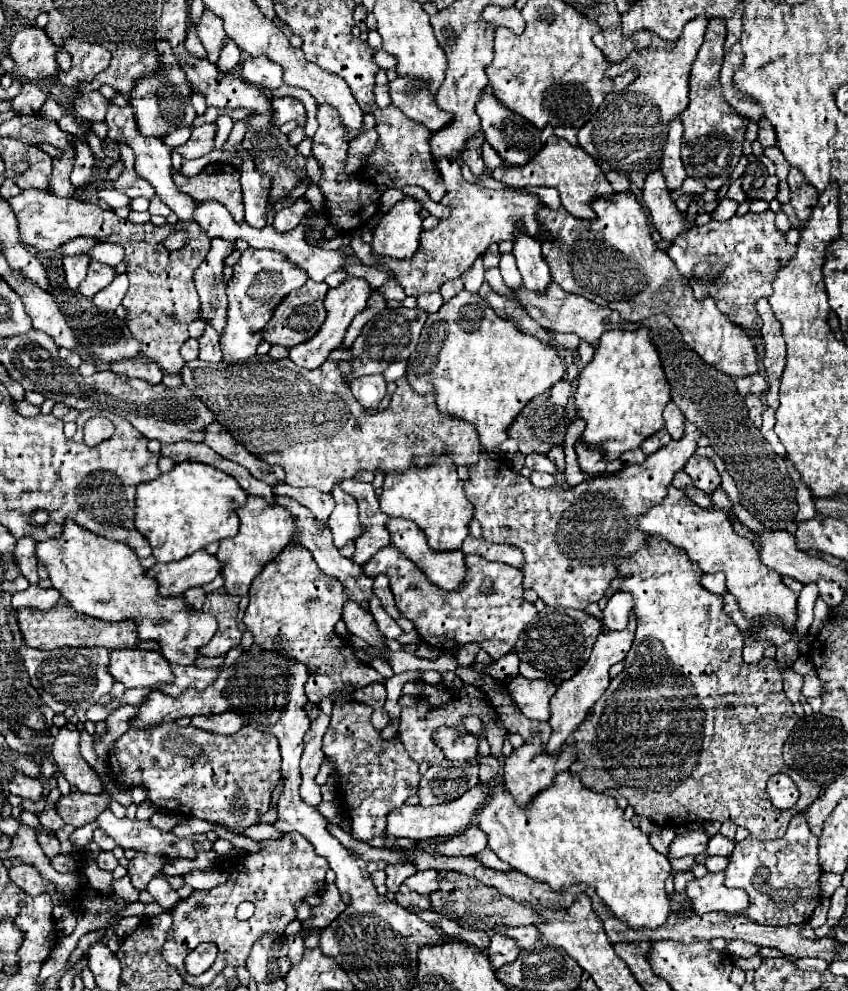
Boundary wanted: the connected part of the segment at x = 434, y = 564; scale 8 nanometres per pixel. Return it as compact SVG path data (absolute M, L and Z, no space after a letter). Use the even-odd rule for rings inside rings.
M390 518L388 520L388 532L392 536L392 544L406 556L410 558L424 574L428 580L432 580L432 584L436 584L442 590L460 590L464 586L468 568L464 564L464 554L460 550L452 550L452 552L434 552L428 544L426 544L426 536L424 532L420 532L420 528L416 524L412 524L412 520L406 518Z

